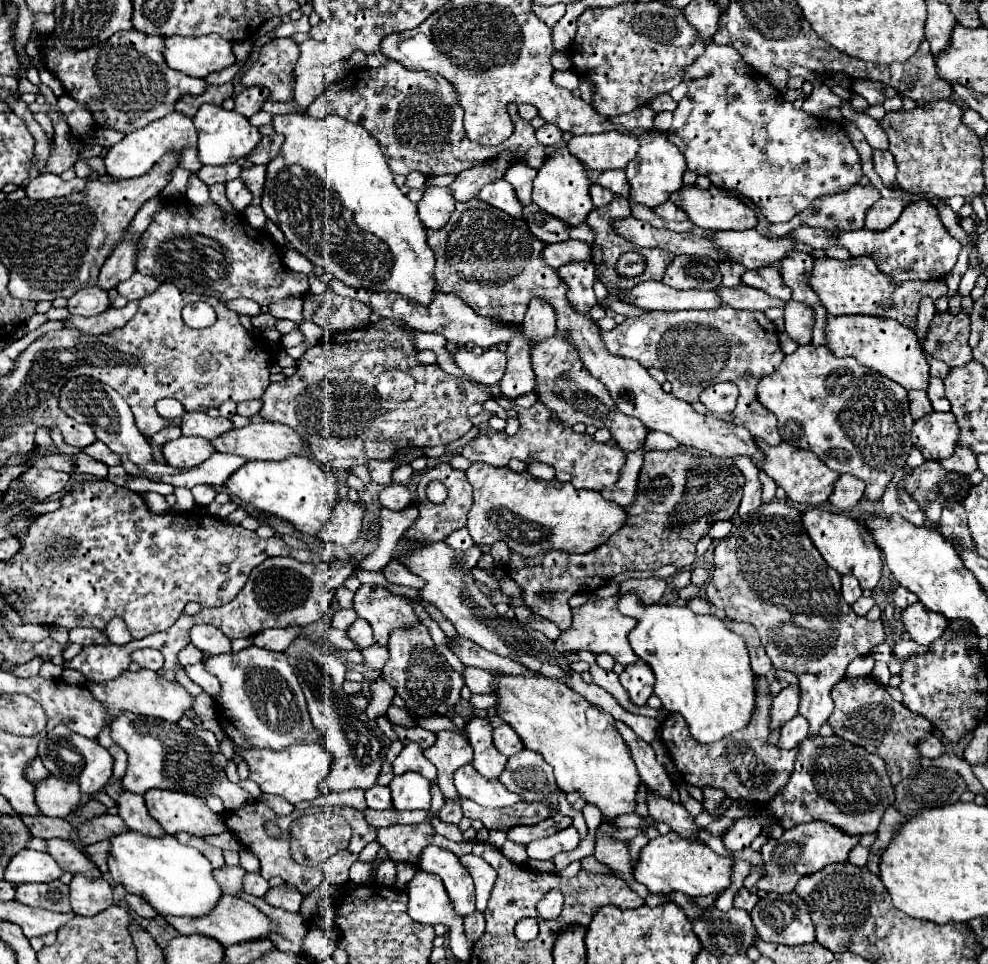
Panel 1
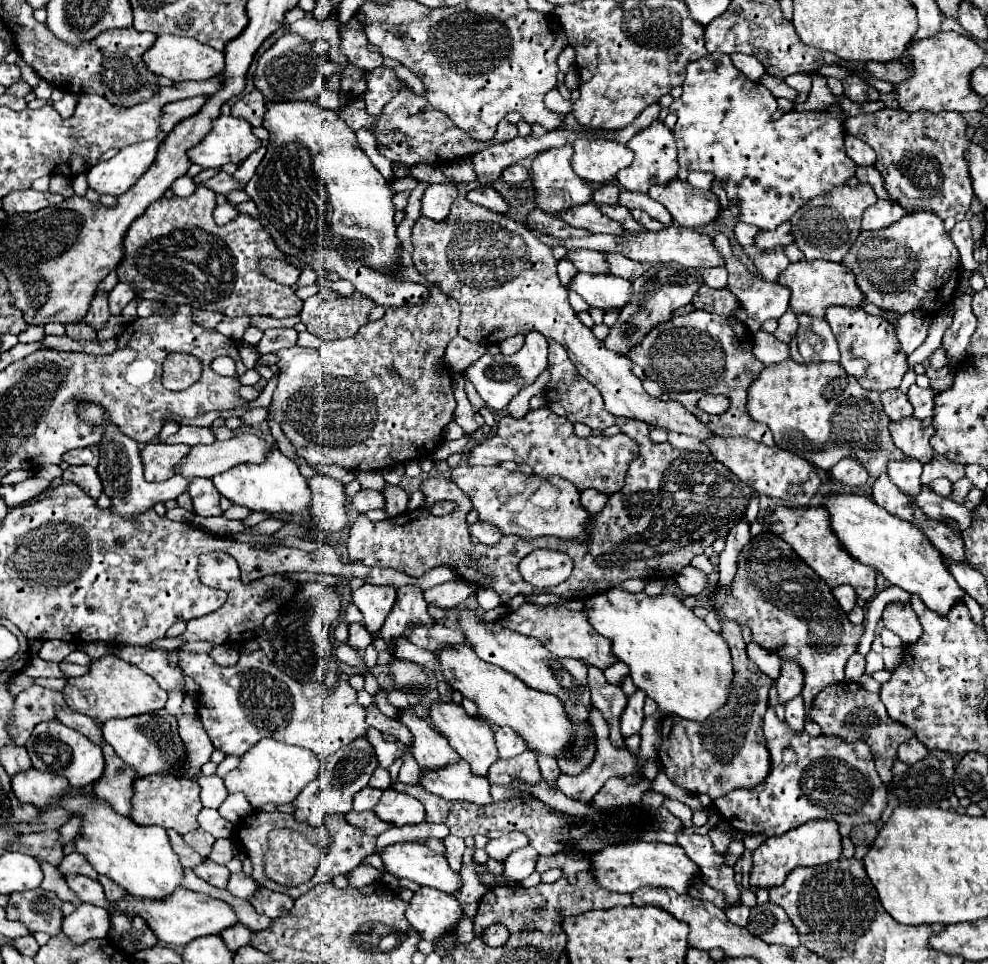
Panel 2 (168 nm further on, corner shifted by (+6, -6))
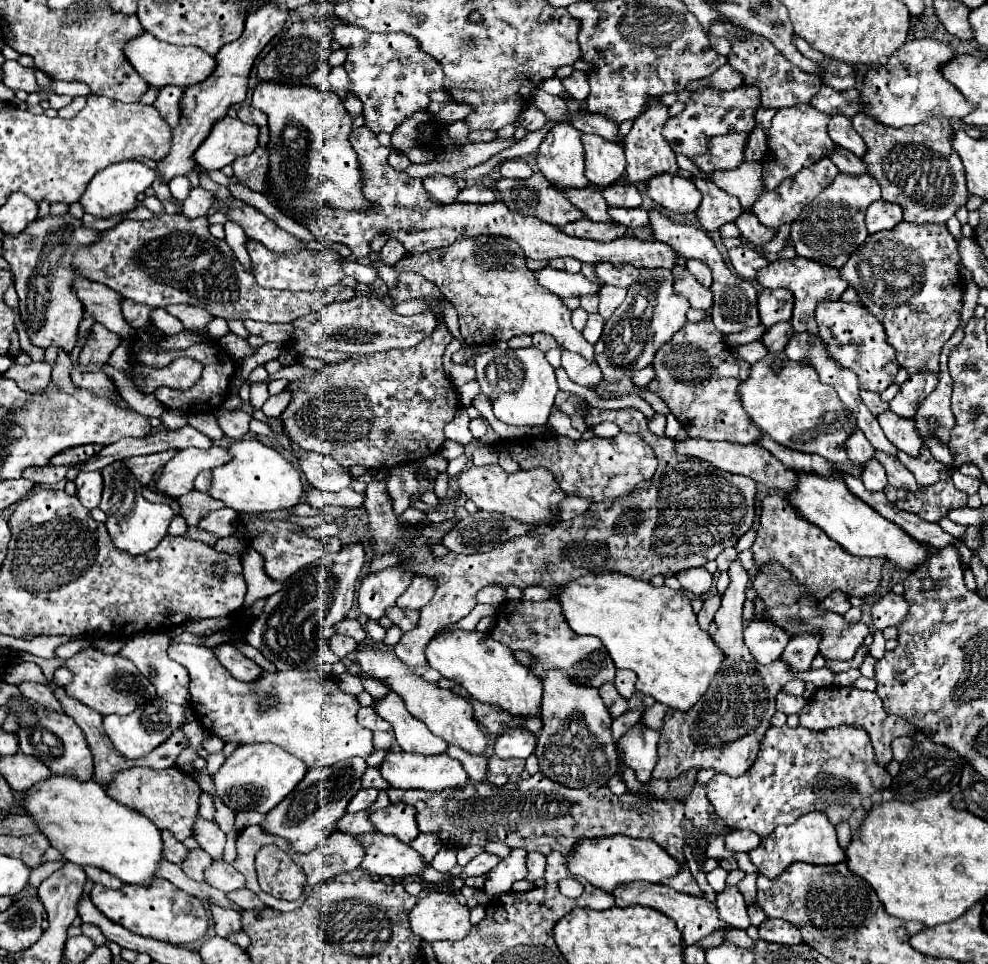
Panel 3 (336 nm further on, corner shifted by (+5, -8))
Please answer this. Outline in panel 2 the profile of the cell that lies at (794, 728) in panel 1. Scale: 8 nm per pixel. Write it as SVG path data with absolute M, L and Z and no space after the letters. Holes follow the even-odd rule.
M802 695L790 699L784 703L786 709L786 723L792 729L804 729L804 721L806 721L806 709L804 709L804 699Z

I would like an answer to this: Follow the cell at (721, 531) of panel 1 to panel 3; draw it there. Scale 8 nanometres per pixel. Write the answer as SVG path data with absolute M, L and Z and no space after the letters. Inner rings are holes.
M729 547L727 551L721 551L719 553L719 557L715 559L717 561L717 567L719 567L719 571L727 571L729 569L729 565L731 565L731 561L737 557L737 549L735 547Z

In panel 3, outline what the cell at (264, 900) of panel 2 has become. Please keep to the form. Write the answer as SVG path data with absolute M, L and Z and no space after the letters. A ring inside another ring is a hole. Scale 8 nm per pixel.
M239 889L239 891L231 891L229 893L229 899L233 899L237 905L245 907L245 909L269 909L253 891L249 889Z

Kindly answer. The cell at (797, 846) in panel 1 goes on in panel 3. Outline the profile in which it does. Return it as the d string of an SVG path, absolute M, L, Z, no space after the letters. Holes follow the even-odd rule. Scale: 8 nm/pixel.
M807 813L801 819L797 819L793 825L781 825L769 837L761 839L761 845L749 851L749 859L761 875L775 879L795 861L805 861L813 865L829 865L829 863L845 861L845 851L839 847L835 827L827 819L827 815Z

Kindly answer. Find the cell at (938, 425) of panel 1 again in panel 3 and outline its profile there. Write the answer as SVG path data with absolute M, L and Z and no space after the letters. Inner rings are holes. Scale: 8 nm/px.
M885 411L877 419L879 419L879 425L885 431L887 439L899 451L905 451L911 457L919 455L919 451L923 447L923 439L921 439L919 431L915 431L915 421L913 419L903 419L903 417L895 415L893 411Z

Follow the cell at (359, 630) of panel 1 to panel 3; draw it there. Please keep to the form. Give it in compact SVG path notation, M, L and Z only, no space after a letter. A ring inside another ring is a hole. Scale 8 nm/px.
M343 619L343 621L339 621L339 623L335 625L335 629L337 629L337 633L343 633L343 635L353 637L357 643L361 643L361 641L367 637L367 633L363 631L361 623L355 621L355 619Z

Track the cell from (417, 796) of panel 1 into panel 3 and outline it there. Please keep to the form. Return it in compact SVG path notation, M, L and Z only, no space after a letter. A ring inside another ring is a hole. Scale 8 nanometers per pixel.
M389 803L385 809L371 811L369 819L379 833L391 833L403 843L411 843L411 839L419 835L415 807L407 803Z

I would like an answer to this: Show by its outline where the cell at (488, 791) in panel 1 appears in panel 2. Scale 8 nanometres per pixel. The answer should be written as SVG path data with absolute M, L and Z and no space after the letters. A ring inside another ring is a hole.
M462 759L444 769L422 769L418 785L448 801L470 801L476 805L490 805L494 801L486 777L474 775Z

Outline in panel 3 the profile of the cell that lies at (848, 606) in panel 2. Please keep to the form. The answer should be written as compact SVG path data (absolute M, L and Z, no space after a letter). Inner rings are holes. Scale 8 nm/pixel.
M833 591L831 595L827 595L827 599L823 599L821 609L845 615L851 609L851 603L849 603L849 597L843 591Z

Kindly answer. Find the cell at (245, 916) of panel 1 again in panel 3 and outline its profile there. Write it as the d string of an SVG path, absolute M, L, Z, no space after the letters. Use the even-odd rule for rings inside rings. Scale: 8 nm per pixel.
M155 879L151 887L123 885L121 891L111 891L105 889L103 885L93 885L89 897L93 905L111 921L135 931L137 935L151 937L157 941L167 941L171 945L185 945L199 941L209 929L209 917L203 903L183 893L167 879Z

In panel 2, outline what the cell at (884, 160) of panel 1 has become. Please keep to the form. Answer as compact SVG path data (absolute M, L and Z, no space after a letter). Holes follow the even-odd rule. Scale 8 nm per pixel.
M844 135L844 147L846 147L846 153L848 153L848 157L856 163L856 165L874 165L874 161L876 161L876 153L874 153L874 149L868 145L868 143L864 143L862 139L858 139L858 137L852 137L852 135Z

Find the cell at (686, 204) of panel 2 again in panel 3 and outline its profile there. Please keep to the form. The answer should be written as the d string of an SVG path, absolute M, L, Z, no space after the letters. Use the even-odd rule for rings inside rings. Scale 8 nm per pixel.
M657 175L647 183L647 195L661 207L687 215L697 211L701 203L701 193L691 179L681 175Z

